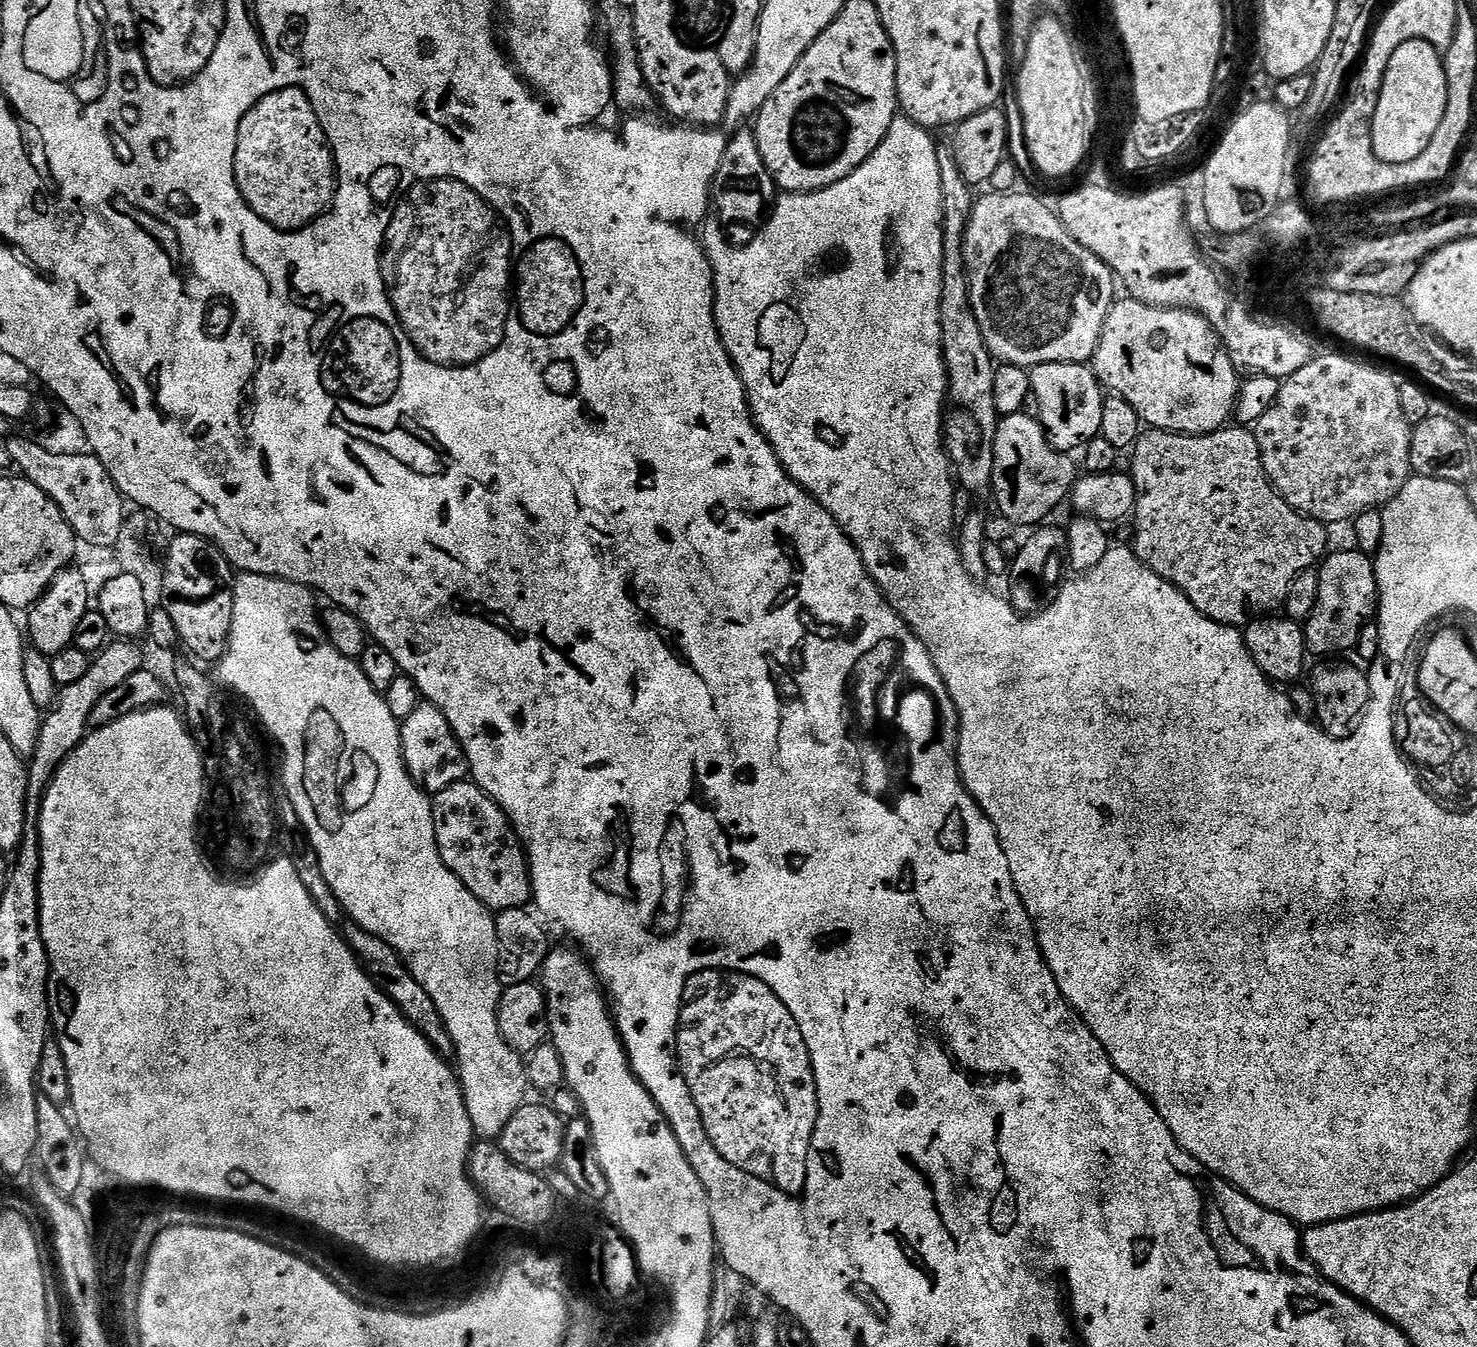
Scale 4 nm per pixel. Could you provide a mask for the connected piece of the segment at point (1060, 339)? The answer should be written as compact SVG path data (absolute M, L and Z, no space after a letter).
M1020 190L1013 191L1011 194L991 194L992 196L984 196L975 201L972 206L972 218L968 223L968 233L964 237L964 254L968 257L968 282L972 286L972 305L974 306L974 314L978 318L978 326L982 326L982 334L986 338L986 346L989 350L992 351L993 357L1000 364L1017 364L1020 368L1026 369L1034 369L1038 367L1040 364L1045 364L1046 362L1066 362L1067 364L1088 364L1089 361L1093 359L1096 355L1096 348L1100 344L1100 339L1102 338L1102 334L1104 333L1104 327L1106 326L1106 322L1108 321L1108 315L1112 313L1112 305L1117 303L1118 295L1116 296L1116 288L1118 292L1118 284L1114 279L1114 273L1111 268L1107 268L1107 266L1098 259L1095 254L1091 253L1090 250L1086 248L1086 246L1082 246L1081 242L1075 240L1074 237L1064 228L1064 224L1060 219L1059 215L1055 211L1052 212L1047 208L1046 205L1043 204L1042 201L1039 200L1036 196L1023 196L1020 193Z

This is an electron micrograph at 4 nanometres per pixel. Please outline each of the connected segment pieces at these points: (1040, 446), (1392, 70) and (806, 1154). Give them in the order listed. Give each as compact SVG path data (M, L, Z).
M1023 412L1018 415L1008 415L1001 419L998 434L995 438L995 474L993 476L992 494L995 494L996 502L1006 519L1010 520L1014 524L1018 524L1020 526L1030 526L1029 528L1032 528L1041 525L1044 521L1047 521L1044 519L1046 519L1063 502L1063 500L1066 500L1071 495L1071 492L1078 481L1080 472L1077 461L1075 464L1072 460L1074 458L1071 455L1058 452L1055 448L1053 448L1052 444L1048 441L1047 432L1044 431L1039 419L1033 415L1031 417L1029 414L1031 413Z
M1422 40L1403 42L1390 60L1382 84L1378 110L1372 119L1374 154L1387 164L1406 164L1420 159L1441 126L1447 106L1447 71L1442 52Z
M696 968L696 972L688 972L684 976L684 988L680 988L680 1004L676 1004L676 1032L672 1032L672 1060L676 1060L676 1076L684 1080L684 1088L688 1088L688 1100L692 1100L692 1108L696 1108L696 1116L700 1116L700 1128L704 1128L704 1140L712 1144L712 1152L728 1164L728 1168L746 1170L759 1180L765 1180L774 1188L780 1188L789 1194L803 1193L808 1186L808 1171L812 1169L812 1156L816 1156L816 1132L820 1132L820 1120L824 1120L824 1100L820 1100L820 1076L816 1076L816 1060L812 1060L812 1044L808 1044L808 1036L804 1036L804 1028L800 1028L800 1020L796 1020L796 1012L784 1004L784 996L764 980L764 976L756 976L756 972L744 972L744 968Z

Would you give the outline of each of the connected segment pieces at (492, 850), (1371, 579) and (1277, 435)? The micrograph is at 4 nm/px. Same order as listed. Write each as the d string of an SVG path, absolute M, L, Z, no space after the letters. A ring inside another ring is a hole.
M461 782L431 797L442 862L493 913L533 903L528 853L508 815L475 782Z
M1329 551L1318 571L1318 602L1314 602L1314 614L1303 625L1307 651L1316 656L1336 656L1348 652L1360 640L1364 627L1378 616L1380 591L1376 581L1376 565L1369 553Z
M1317 355L1281 383L1274 406L1262 414L1254 431L1268 480L1277 494L1295 512L1333 526L1347 520L1355 522L1362 514L1383 509L1406 486L1413 475L1410 462L1413 427L1406 422L1402 410L1400 384L1390 373L1348 356Z

